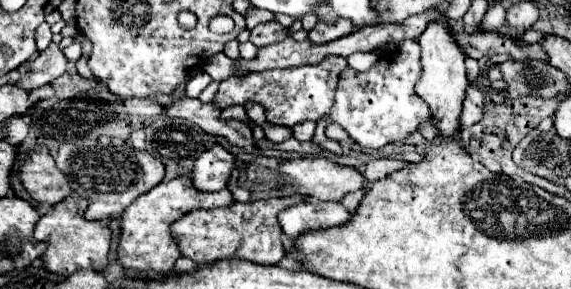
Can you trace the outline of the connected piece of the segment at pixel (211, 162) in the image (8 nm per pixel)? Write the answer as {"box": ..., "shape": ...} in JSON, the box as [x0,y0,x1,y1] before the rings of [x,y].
{"box":[192,145,234,191],"shape":[[[214,145],[208,151],[204,151],[192,167],[192,185],[198,191],[218,191],[226,187],[226,177],[230,177],[230,171],[234,167],[234,155],[228,153],[222,145]]]}

